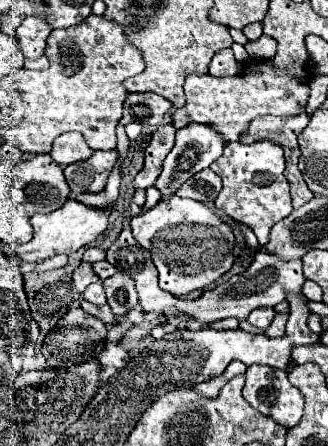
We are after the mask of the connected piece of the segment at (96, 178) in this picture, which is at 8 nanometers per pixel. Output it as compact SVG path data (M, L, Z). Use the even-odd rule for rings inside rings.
M94 150L86 160L68 164L64 168L66 182L74 194L80 192L98 192L104 188L108 172L114 168L118 158L116 150Z

